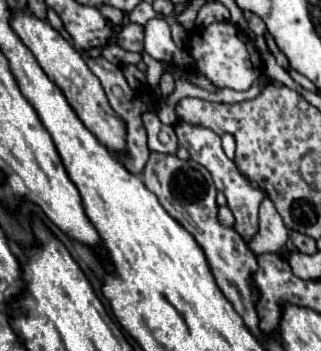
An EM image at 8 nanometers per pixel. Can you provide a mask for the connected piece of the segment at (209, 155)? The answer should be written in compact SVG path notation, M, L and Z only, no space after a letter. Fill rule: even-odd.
M177 121L175 123L175 133L179 137L179 143L189 151L191 159L201 163L203 167L207 167L207 171L211 173L213 181L215 181L215 187L227 197L227 203L229 203L229 209L233 211L235 215L235 231L245 239L249 241L257 229L259 203L267 197L267 193L259 187L255 187L249 179L245 179L237 165L223 153L223 147L221 147L221 137L217 133L213 133L211 129L205 129L205 127L195 127L195 125L189 125L189 123L183 123L183 121Z

